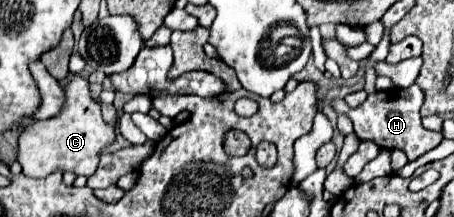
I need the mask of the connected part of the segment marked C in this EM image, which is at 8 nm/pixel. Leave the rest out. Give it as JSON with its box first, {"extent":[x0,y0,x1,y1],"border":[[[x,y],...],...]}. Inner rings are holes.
{"extent":[17,76,115,178],"border":[[[73,76],[63,90],[65,102],[61,112],[49,120],[33,120],[25,124],[19,134],[17,160],[23,166],[23,172],[31,178],[45,178],[53,170],[71,170],[77,176],[91,176],[97,170],[101,150],[115,140],[115,130],[103,120],[101,108],[91,98],[89,82],[85,78]]]}

